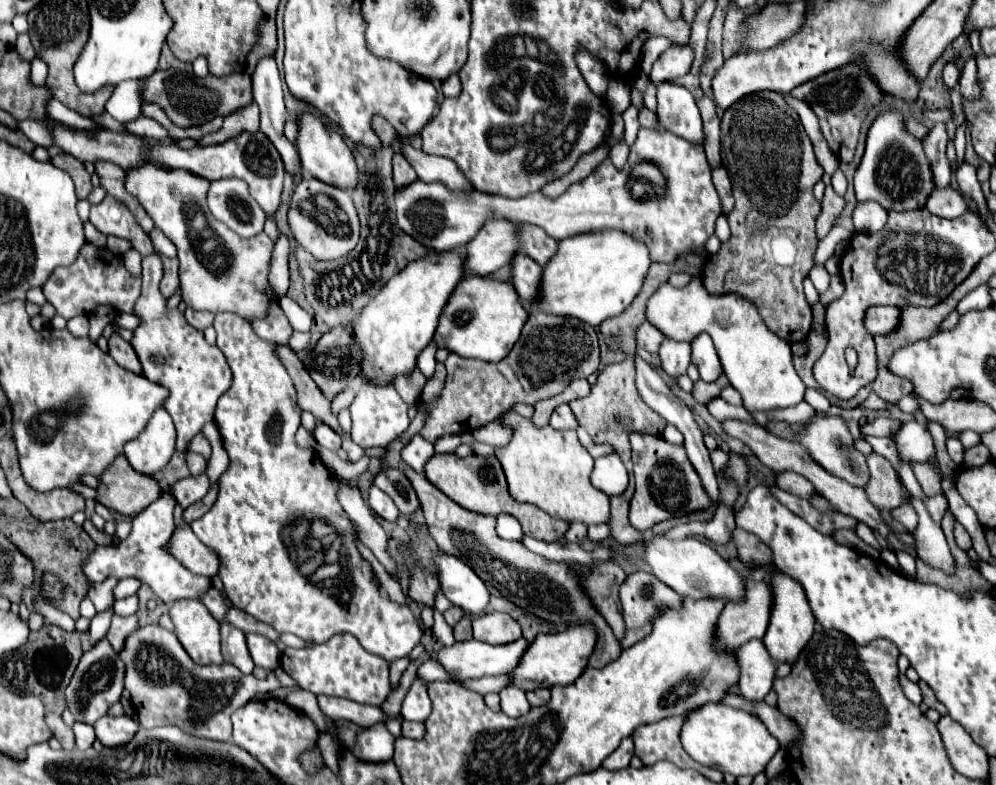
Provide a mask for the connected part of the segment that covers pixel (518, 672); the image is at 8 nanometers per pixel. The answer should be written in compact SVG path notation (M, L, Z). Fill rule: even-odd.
M589 624L571 626L557 634L539 634L523 652L519 664L509 672L511 684L521 690L537 690L551 686L567 686L579 678L587 666L587 658L595 646L595 630Z

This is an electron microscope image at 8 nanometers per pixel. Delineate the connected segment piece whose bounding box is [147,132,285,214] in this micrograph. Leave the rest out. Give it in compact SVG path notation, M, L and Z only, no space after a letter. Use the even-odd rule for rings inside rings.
M243 132L231 140L225 140L223 144L211 144L211 146L191 148L191 150L179 148L173 140L149 142L147 154L151 156L151 160L155 160L159 164L165 164L169 168L185 168L189 172L195 172L197 176L207 178L207 180L219 180L219 178L229 178L229 176L241 178L249 184L251 196L259 202L259 206L267 214L275 214L275 210L281 204L285 168L283 168L283 160L281 160L279 152L267 140L267 136L263 136L263 132L255 132L255 134Z

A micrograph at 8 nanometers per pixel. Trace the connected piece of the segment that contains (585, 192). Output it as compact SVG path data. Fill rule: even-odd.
M661 126L661 130L639 128L637 140L631 146L629 160L623 170L617 170L609 160L603 160L585 180L571 184L569 190L559 198L547 198L541 192L533 192L517 200L489 196L483 192L455 194L449 192L443 184L415 180L413 184L407 184L407 188L395 190L395 212L397 224L403 232L411 234L437 252L451 250L457 244L467 244L487 218L505 218L541 226L555 240L615 228L635 236L635 240L641 244L647 244L653 262L671 264L679 256L693 252L693 248L695 252L705 248L705 242L715 232L715 220L721 214L721 202L711 182L705 150L667 132ZM639 162L651 162L661 170L665 176L663 196L641 200L631 196L625 184L629 180L629 170Z

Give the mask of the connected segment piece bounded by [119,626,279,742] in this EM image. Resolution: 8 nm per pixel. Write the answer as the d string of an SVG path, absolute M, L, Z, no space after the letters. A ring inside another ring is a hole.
M145 626L145 628L139 628L137 632L133 632L129 638L127 638L127 644L125 644L125 650L119 654L121 660L125 662L127 666L127 672L125 672L125 688L131 692L131 700L137 708L137 716L139 716L139 722L141 722L141 728L155 728L155 726L165 726L167 722L169 724L177 724L183 732L191 734L191 736L199 736L199 738L211 738L211 740L231 740L231 714L241 708L243 704L247 704L257 692L273 692L279 682L275 676L269 676L265 680L257 680L253 674L249 676L243 676L243 672L239 672L239 668L235 668L233 664L221 664L221 666L199 666L195 664L189 654L183 650L183 646L179 644L177 636L173 632L167 632L163 630L161 626ZM231 682L233 684L233 694L227 696L227 704L223 704L221 708L213 710L209 708L209 702L205 700L199 700L199 690L201 686L211 686L213 690L213 696L217 694L217 688L223 690L223 686Z

